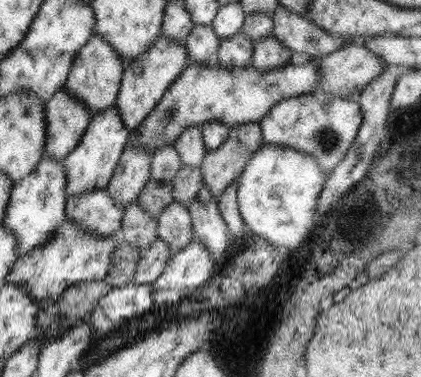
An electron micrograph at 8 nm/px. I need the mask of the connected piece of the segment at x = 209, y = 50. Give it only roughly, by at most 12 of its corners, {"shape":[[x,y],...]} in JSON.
{"shape":[[212,24],[194,25],[184,42],[189,63],[207,64],[220,41]]}

